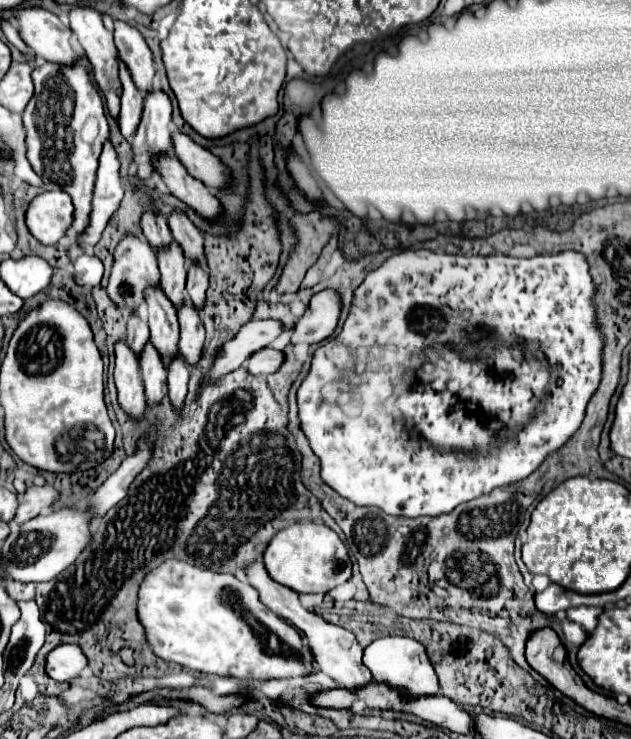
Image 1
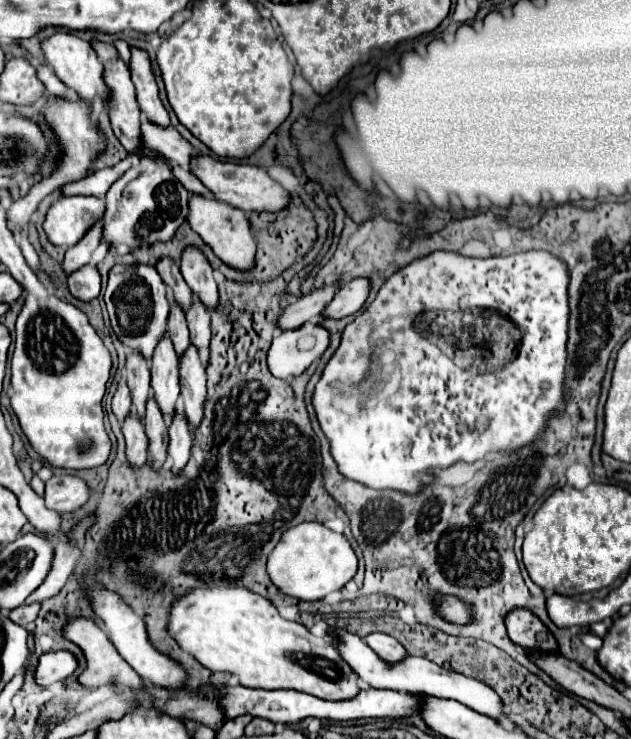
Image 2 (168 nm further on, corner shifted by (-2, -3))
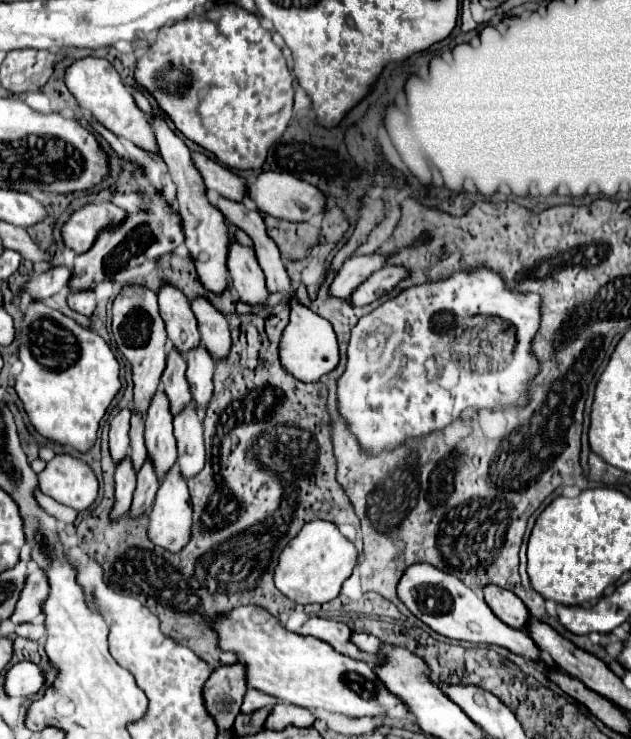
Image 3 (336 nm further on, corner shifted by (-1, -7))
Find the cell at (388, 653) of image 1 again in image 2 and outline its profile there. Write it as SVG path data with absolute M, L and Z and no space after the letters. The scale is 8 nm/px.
M374 632L374 634L368 634L364 638L364 642L380 656L380 660L384 660L386 664L398 664L402 662L404 658L408 658L408 652L406 648L392 636L388 634L380 634L380 632Z

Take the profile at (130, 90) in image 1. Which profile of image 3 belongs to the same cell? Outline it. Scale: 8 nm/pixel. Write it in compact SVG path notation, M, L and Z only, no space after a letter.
M193 154L193 158L195 158L195 166L199 166L199 172L203 174L209 190L215 190L223 198L235 200L235 202L241 202L247 196L245 178L233 174L231 170L227 170L225 166L221 166L219 162L215 162L203 154Z

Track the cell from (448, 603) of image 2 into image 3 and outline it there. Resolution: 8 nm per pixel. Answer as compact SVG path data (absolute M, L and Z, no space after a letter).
M419 562L413 566L407 566L403 570L403 576L399 578L397 584L397 596L399 600L409 608L409 612L419 618L423 624L427 624L431 630L445 638L455 638L455 640L467 640L467 642L483 642L483 644L497 644L505 646L515 654L523 654L527 660L529 658L543 658L543 662L549 662L535 644L531 644L531 638L523 630L511 628L505 622L501 622L483 596L467 588L459 578L455 578L449 572L443 572L427 562Z

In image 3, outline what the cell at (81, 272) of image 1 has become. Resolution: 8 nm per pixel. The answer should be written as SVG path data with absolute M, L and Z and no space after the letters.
M89 290L85 294L75 294L71 292L69 298L67 298L67 304L71 310L83 314L83 316L91 316L93 310L95 310L95 294Z

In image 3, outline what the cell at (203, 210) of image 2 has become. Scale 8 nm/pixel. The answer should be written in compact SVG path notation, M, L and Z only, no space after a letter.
M235 240L229 248L229 278L231 286L237 290L239 300L249 306L261 306L267 302L269 290L265 286L263 270L255 258L255 250L247 246L239 246Z

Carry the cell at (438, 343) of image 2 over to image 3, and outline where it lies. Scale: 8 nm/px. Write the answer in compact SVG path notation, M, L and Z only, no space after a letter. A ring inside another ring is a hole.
M475 268L473 272L455 272L443 282L427 282L403 290L375 312L363 316L351 332L349 362L339 380L343 416L361 446L369 454L379 454L381 450L393 450L411 436L443 430L443 426L459 420L467 408L497 410L527 404L529 382L539 370L537 358L531 354L531 340L539 330L539 306L541 298L537 294L507 290L499 274L487 268ZM465 316L477 318L471 318L471 322L463 326L463 334L455 338L459 328L455 318ZM505 322L513 324L515 330ZM513 348L515 364L509 364L507 360ZM473 352L485 354L485 364L463 360L465 354L471 356ZM491 364L503 366L491 370ZM379 388L385 390L379 392ZM361 404L367 410L363 410ZM391 422L403 428L399 436L393 434L399 430L393 430Z

